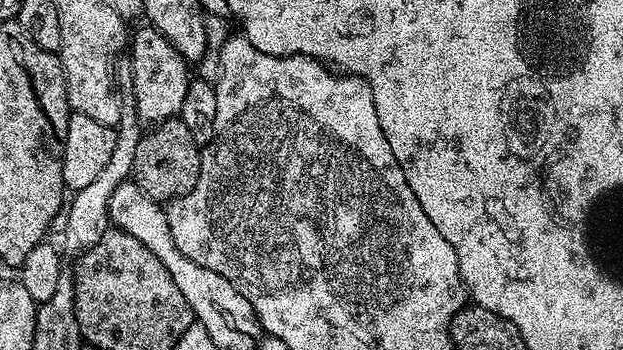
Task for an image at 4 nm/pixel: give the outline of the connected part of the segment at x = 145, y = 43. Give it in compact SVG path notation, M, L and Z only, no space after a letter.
M146 27L139 30L134 37L132 34L128 53L127 61L133 72L131 90L135 107L138 109L138 119L146 126L152 127L178 116L191 80L190 66L179 51L157 29Z

